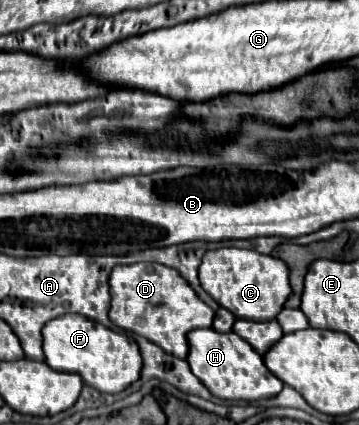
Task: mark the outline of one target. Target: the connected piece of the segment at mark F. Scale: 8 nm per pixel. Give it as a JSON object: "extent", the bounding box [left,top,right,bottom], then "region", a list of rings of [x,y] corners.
{"extent":[43,313,141,393],"region":[[[67,313],[67,315],[61,315],[57,319],[51,319],[47,323],[47,327],[43,329],[43,351],[45,351],[45,361],[49,363],[49,367],[53,367],[55,371],[73,371],[77,375],[83,377],[83,381],[101,391],[101,393],[121,393],[125,391],[131,383],[139,381],[141,377],[141,353],[139,353],[139,347],[137,343],[125,335],[125,333],[117,333],[117,331],[111,331],[87,317],[81,317],[81,315],[75,315],[75,313]]]}

